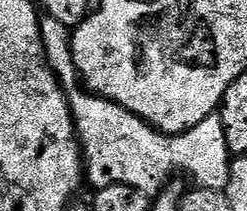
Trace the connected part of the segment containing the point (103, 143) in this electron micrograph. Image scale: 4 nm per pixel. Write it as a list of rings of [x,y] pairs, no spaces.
[[[42,16],[41,38],[49,66],[69,96],[77,138],[81,141],[85,177],[88,184],[89,181],[93,184],[94,190],[112,185],[130,185],[144,193],[156,195],[169,184],[174,175],[181,175],[177,173],[194,177],[197,180],[194,182],[200,188],[228,190],[231,154],[220,116],[203,119],[203,123],[185,133],[162,133],[127,107],[82,88],[73,58],[70,26],[59,23],[59,19],[54,17]]]

